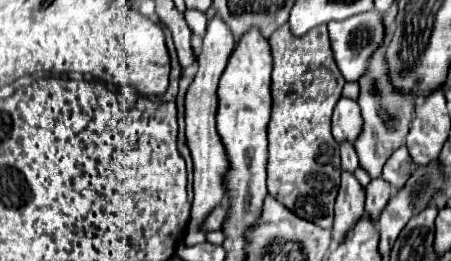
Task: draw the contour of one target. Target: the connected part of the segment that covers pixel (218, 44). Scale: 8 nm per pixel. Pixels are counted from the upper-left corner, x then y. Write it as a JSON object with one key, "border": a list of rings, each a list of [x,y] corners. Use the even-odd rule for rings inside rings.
{"border":[[[213,16],[207,24],[207,32],[203,36],[203,46],[201,46],[201,52],[197,56],[197,64],[199,64],[197,74],[195,74],[191,86],[187,88],[187,94],[185,94],[187,146],[191,150],[193,164],[195,164],[195,182],[193,182],[195,198],[191,204],[191,218],[189,218],[184,237],[187,245],[205,242],[203,222],[211,214],[211,210],[215,210],[227,198],[225,176],[229,172],[229,158],[227,158],[225,146],[221,142],[221,136],[217,134],[217,128],[215,128],[215,114],[217,114],[217,84],[219,84],[219,78],[225,70],[225,64],[233,52],[233,46],[235,46],[233,34],[229,32],[227,24],[219,16]]]}

